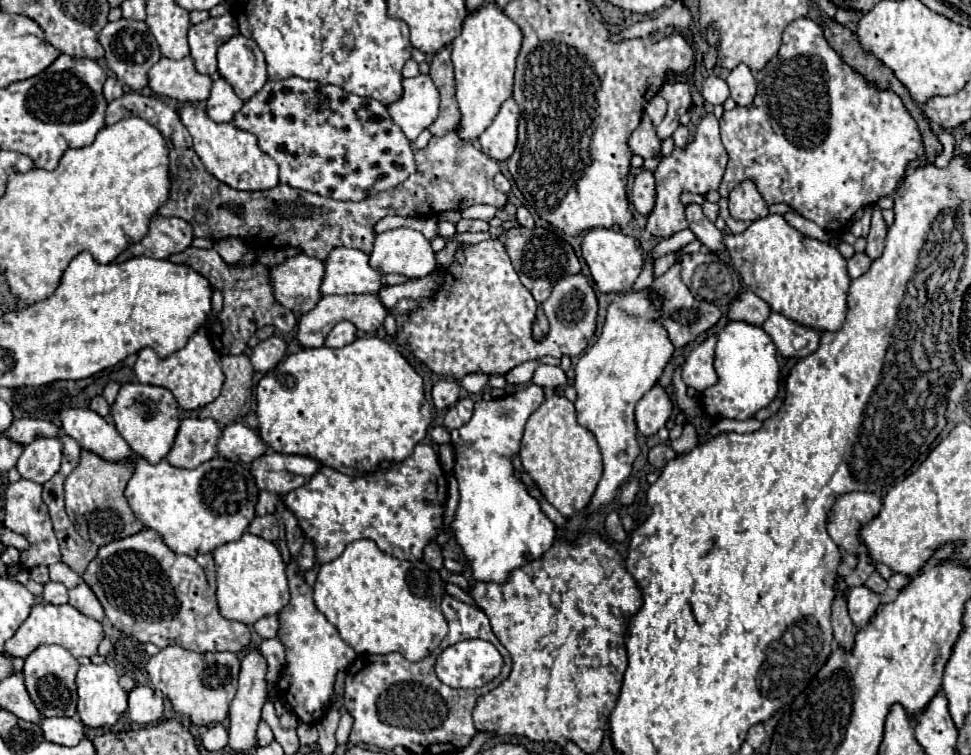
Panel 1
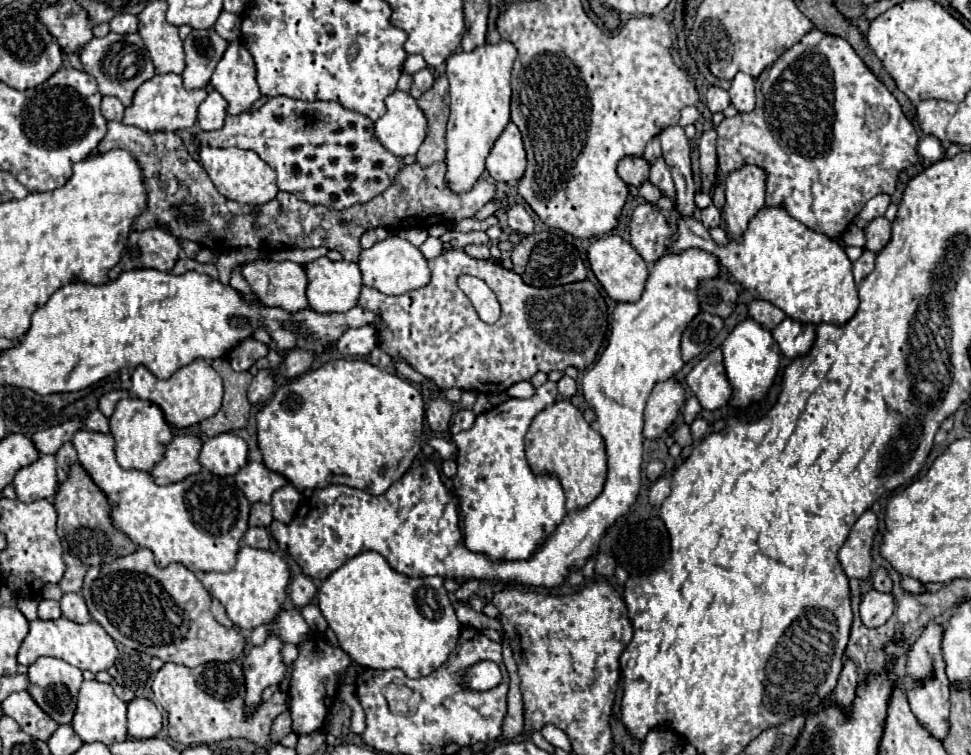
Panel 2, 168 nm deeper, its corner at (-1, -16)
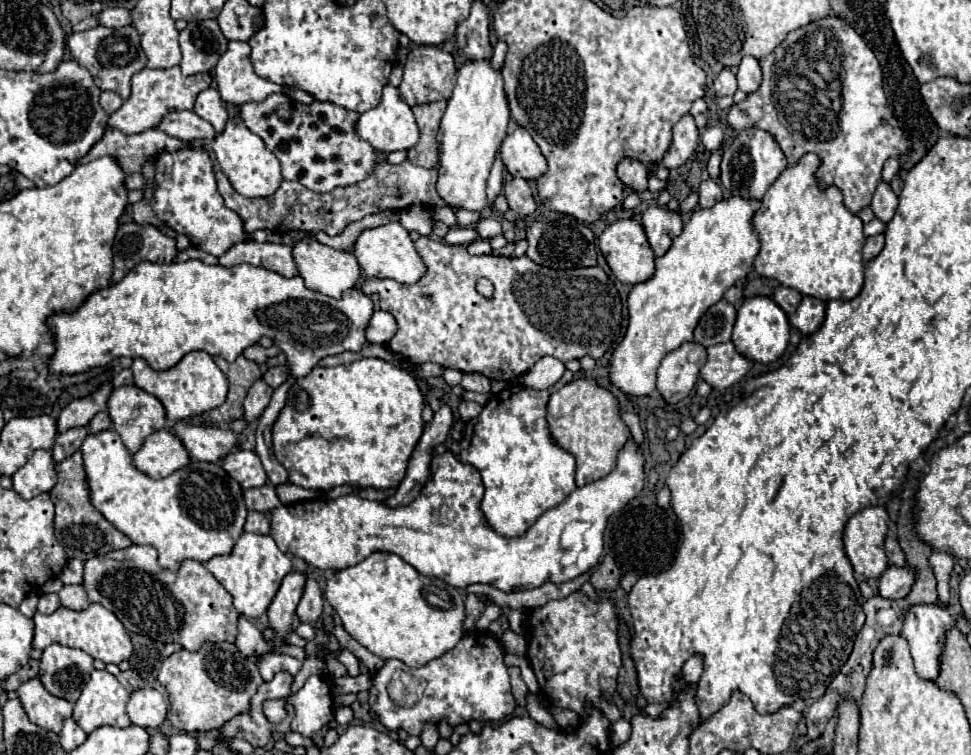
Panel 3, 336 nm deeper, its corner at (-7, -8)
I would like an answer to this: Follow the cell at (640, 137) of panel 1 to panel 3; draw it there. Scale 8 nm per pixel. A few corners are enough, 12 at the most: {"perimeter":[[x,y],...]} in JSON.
{"perimeter":[[622,160],[616,174],[624,188],[644,192],[648,168]]}

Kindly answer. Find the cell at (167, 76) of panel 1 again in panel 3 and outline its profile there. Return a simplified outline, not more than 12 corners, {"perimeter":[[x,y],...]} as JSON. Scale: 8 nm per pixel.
{"perimeter":[[180,68],[132,76],[132,94],[110,114],[124,134],[150,130],[170,110],[192,110],[212,74]]}

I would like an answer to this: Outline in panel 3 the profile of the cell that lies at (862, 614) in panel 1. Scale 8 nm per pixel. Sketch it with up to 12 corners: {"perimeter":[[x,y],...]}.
{"perimeter":[[888,566],[880,576],[882,598],[906,598],[916,582],[912,566]]}

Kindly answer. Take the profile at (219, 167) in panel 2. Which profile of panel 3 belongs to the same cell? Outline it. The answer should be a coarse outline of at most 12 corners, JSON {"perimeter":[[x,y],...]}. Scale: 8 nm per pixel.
{"perimeter":[[240,116],[228,118],[212,150],[246,198],[272,196],[278,158]]}

